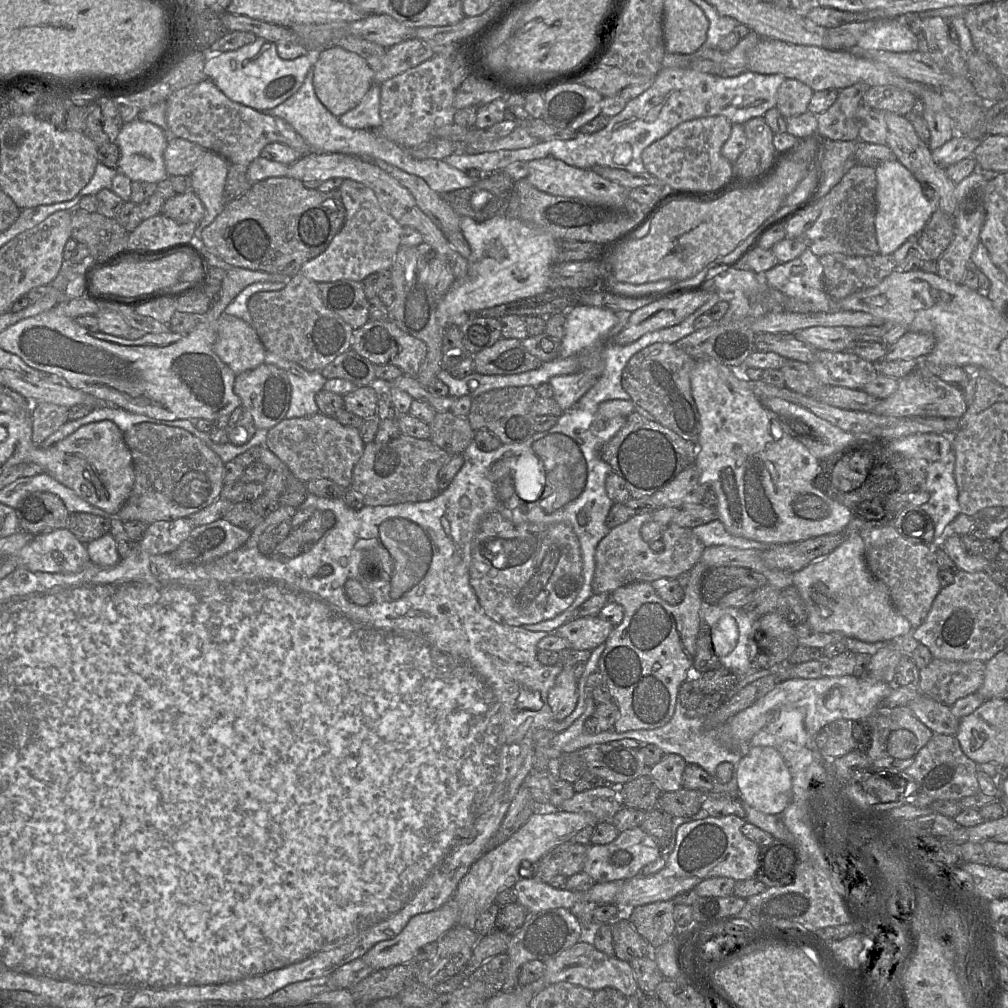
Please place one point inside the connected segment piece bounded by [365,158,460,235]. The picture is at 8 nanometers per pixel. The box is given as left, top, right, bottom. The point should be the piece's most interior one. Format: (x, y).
(430, 202)

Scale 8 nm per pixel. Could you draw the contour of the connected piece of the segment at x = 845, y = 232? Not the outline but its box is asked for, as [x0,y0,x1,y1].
[805,165,879,256]

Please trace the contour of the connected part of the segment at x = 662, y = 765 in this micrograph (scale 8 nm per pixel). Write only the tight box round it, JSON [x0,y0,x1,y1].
[646,754,686,792]

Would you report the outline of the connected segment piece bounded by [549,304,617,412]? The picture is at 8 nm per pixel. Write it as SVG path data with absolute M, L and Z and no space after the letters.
M572 305L564 314L566 319L566 333L561 340L559 356L566 358L579 355L581 369L574 374L553 376L549 383L554 391L554 399L563 412L568 411L579 399L597 382L603 371L602 349L607 343L607 334L617 322L617 313L611 309Z

